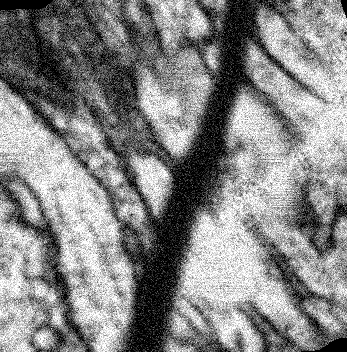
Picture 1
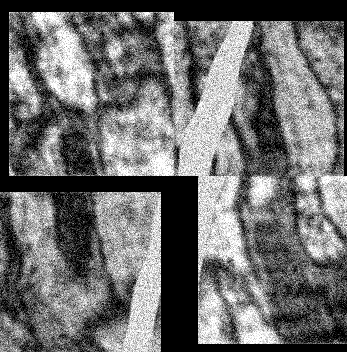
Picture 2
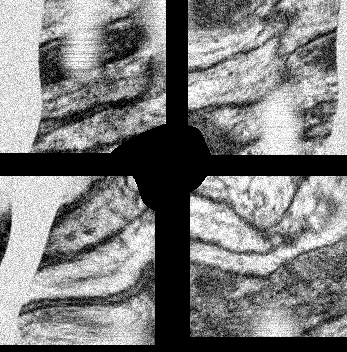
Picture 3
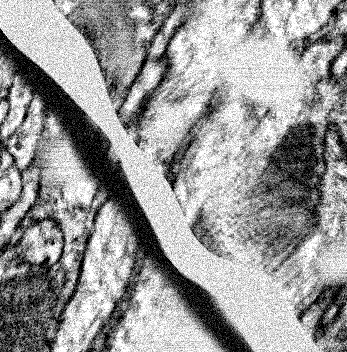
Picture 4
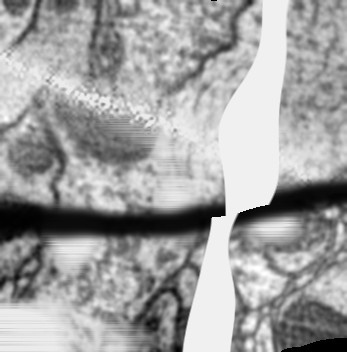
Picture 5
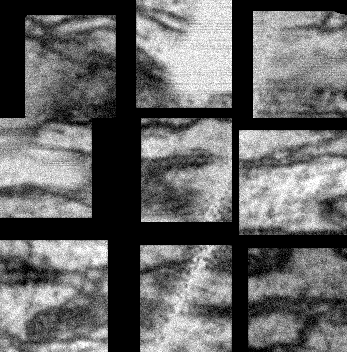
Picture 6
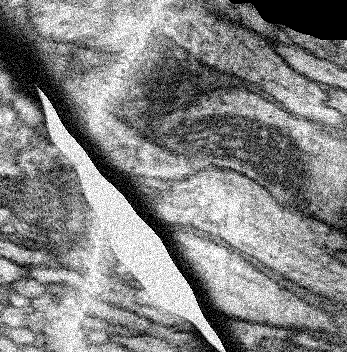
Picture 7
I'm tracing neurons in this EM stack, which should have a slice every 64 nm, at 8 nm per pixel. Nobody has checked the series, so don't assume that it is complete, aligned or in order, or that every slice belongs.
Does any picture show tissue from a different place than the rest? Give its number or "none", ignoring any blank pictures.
5

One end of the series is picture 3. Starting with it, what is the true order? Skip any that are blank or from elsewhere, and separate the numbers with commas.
3, 2, 1, 6, 7, 4

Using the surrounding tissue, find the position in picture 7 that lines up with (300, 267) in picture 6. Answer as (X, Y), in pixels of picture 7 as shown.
(304, 149)

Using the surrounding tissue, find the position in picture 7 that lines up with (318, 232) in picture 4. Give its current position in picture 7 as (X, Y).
(248, 83)

